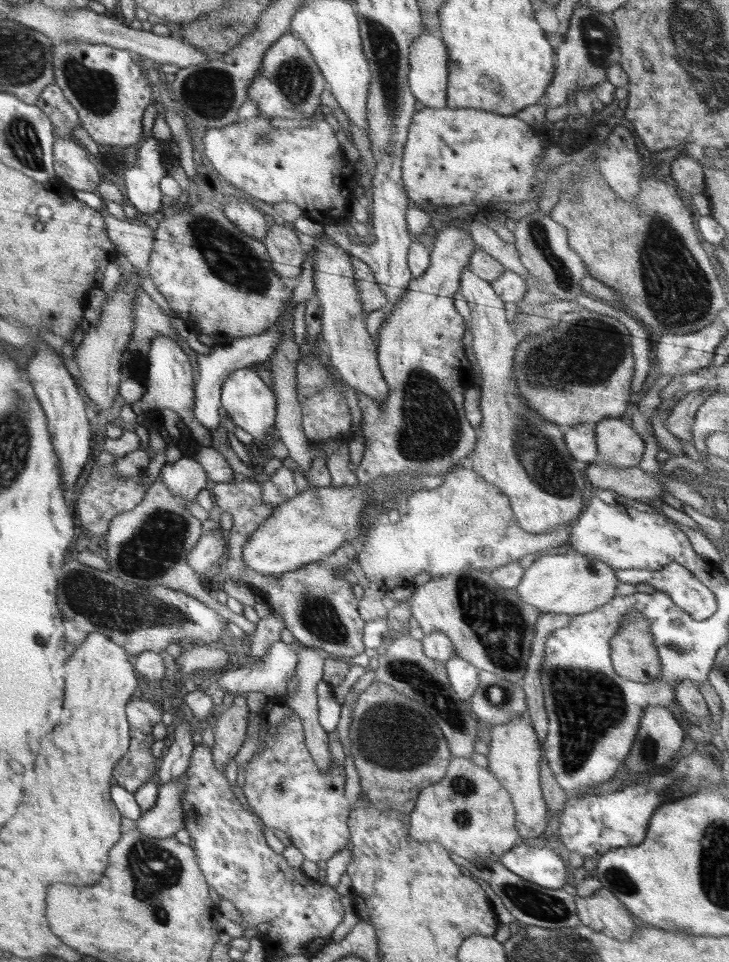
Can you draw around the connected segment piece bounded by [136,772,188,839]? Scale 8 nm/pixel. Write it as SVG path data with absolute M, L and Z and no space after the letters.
M187 772L159 785L156 804L138 819L136 830L152 838L176 836L184 826L181 798L187 787Z

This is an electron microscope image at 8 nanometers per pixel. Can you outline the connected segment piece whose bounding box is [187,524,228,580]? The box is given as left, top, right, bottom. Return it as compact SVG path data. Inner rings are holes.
M218 524L209 534L202 536L188 553L188 564L199 578L205 580L206 572L227 554L227 535Z

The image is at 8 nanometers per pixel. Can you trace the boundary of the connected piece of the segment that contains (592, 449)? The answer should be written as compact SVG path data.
M582 424L566 428L564 444L574 461L593 464L598 456L596 424Z

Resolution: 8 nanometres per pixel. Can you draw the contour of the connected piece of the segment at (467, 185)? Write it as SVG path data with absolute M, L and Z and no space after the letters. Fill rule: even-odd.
M447 106L444 108L425 107L416 111L411 120L411 127L409 128L401 164L401 177L404 184L404 191L411 202L415 202L415 204L430 204L436 213L442 214L445 217L444 207L447 205L458 206L460 204L467 204L473 206L474 211L478 209L493 211L493 204L498 204L498 202L516 202L518 204L519 202L534 200L536 197L542 198L547 180L544 183L539 183L539 180L536 178L536 170L538 170L538 166L540 166L542 159L545 157L545 150L542 144L543 142L534 135L534 128L528 123L520 121L516 115L497 115L493 112L473 108L448 108Z

